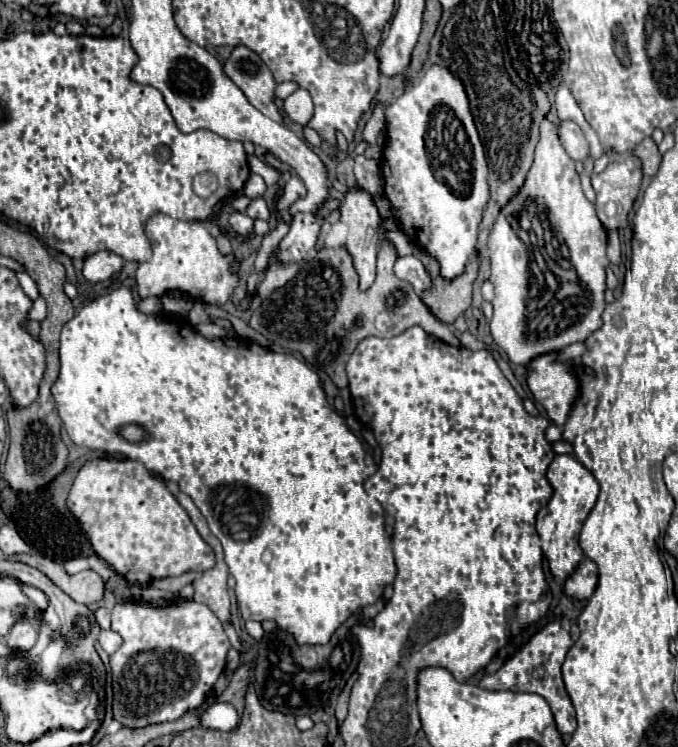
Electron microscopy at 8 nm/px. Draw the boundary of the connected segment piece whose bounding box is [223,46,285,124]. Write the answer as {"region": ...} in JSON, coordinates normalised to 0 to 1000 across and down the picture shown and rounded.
{"region":[[[350,62],[341,78],[329,88],[332,99],[358,120],[364,134],[385,147],[400,161],[420,166],[412,142],[406,139],[406,118],[409,110],[397,88],[367,64]]]}

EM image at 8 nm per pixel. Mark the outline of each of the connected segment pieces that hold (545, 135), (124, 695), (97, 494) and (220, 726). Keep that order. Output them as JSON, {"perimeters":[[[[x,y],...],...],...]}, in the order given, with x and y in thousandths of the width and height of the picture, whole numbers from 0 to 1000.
{"perimeters":[[[[801,161],[798,187],[789,198],[789,217],[780,228],[774,249],[748,273],[748,278],[742,278],[721,316],[724,378],[730,380],[724,447],[757,487],[777,487],[792,477],[824,471],[845,458],[860,458],[889,434],[892,356],[898,353],[892,329],[895,311],[883,297],[875,273],[857,257],[848,217],[830,201],[822,169]]],[[[181,806],[164,817],[164,841],[181,851],[181,865],[164,878],[167,961],[193,975],[261,964],[276,950],[294,948],[332,897],[335,870],[341,867],[323,827],[294,806],[261,806],[246,814],[229,814],[211,806]]],[[[131,616],[102,656],[99,680],[131,718],[140,742],[193,782],[220,782],[317,758],[311,731],[294,718],[276,685],[243,653],[243,645],[202,616]]],[[[317,940],[299,953],[296,972],[311,977],[344,977],[350,972],[350,953],[335,940]]]]}

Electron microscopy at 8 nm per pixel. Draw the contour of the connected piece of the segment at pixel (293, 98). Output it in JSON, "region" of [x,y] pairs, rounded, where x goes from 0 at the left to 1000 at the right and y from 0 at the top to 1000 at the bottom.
{"region":[[[441,118],[435,126],[429,126],[420,139],[417,139],[423,155],[438,163],[438,166],[453,166],[462,155],[462,137],[459,137],[459,126],[447,118]]]}

